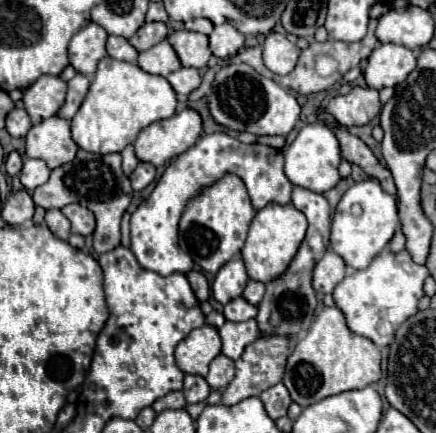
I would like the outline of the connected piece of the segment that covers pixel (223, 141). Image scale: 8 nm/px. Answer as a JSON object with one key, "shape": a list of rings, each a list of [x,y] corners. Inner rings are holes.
{"shape":[[[227,133],[203,135],[195,147],[175,157],[165,169],[163,177],[157,181],[153,193],[137,207],[131,215],[131,251],[141,263],[141,267],[155,271],[159,275],[187,273],[193,267],[193,259],[179,249],[177,223],[187,207],[187,203],[201,195],[203,189],[219,181],[225,173],[241,177],[245,183],[253,207],[259,211],[267,203],[289,205],[293,185],[283,171],[283,163],[265,163],[265,155],[259,151],[259,145],[245,145]],[[149,211],[149,213],[147,213]]]}

